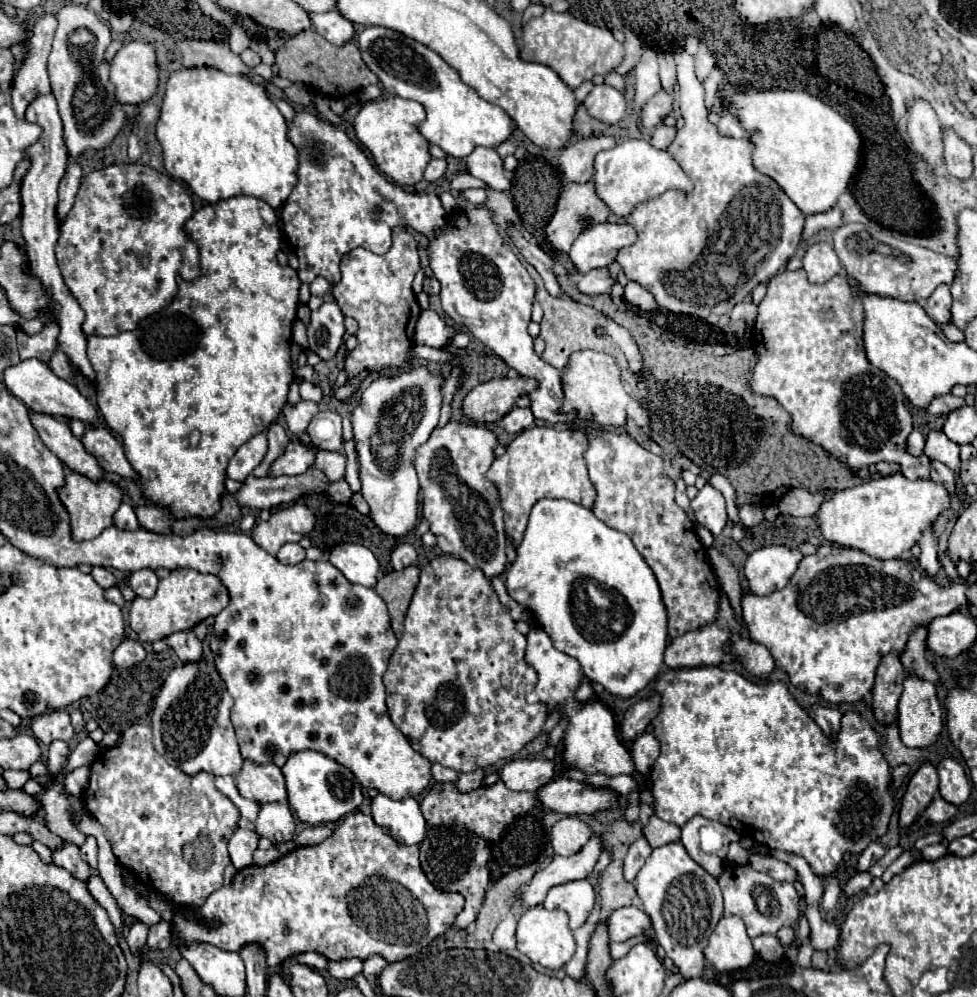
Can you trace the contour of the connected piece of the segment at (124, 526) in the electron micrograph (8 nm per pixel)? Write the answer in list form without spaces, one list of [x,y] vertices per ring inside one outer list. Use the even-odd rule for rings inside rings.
[[[121,504],[121,506],[119,506],[119,510],[117,510],[115,516],[113,516],[113,522],[115,522],[115,526],[121,528],[121,530],[137,530],[137,528],[139,528],[135,510],[133,510],[129,504]]]

